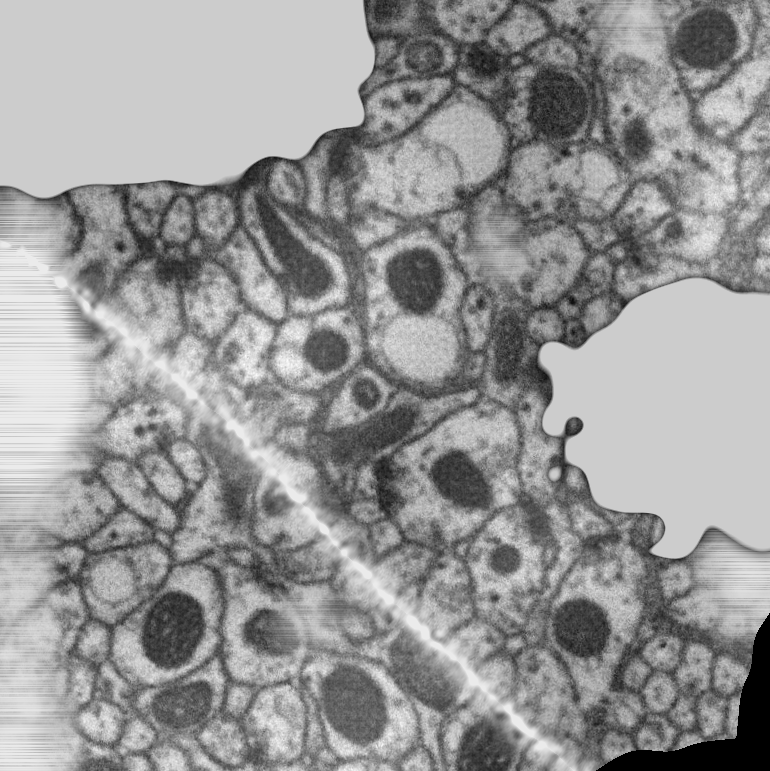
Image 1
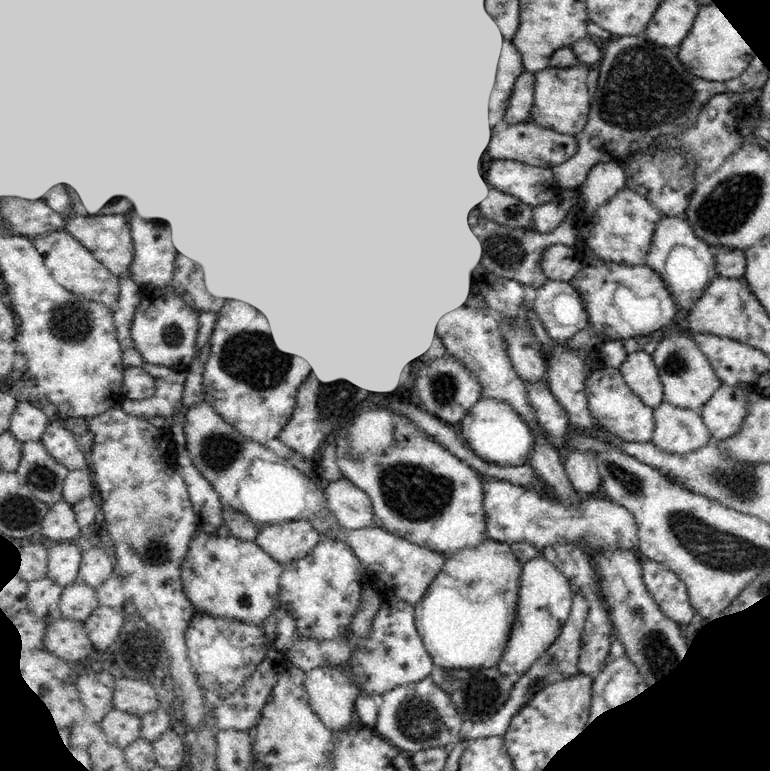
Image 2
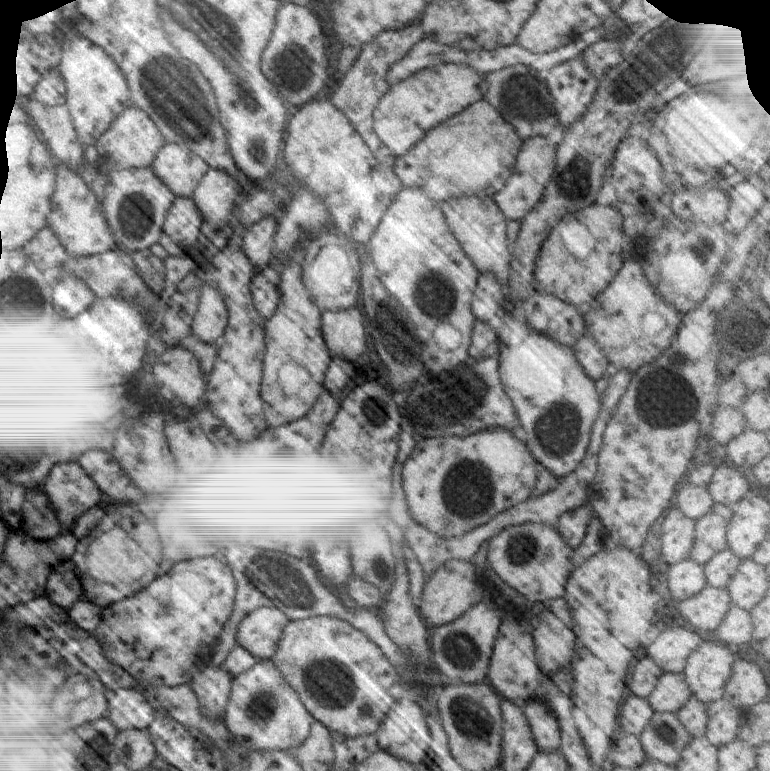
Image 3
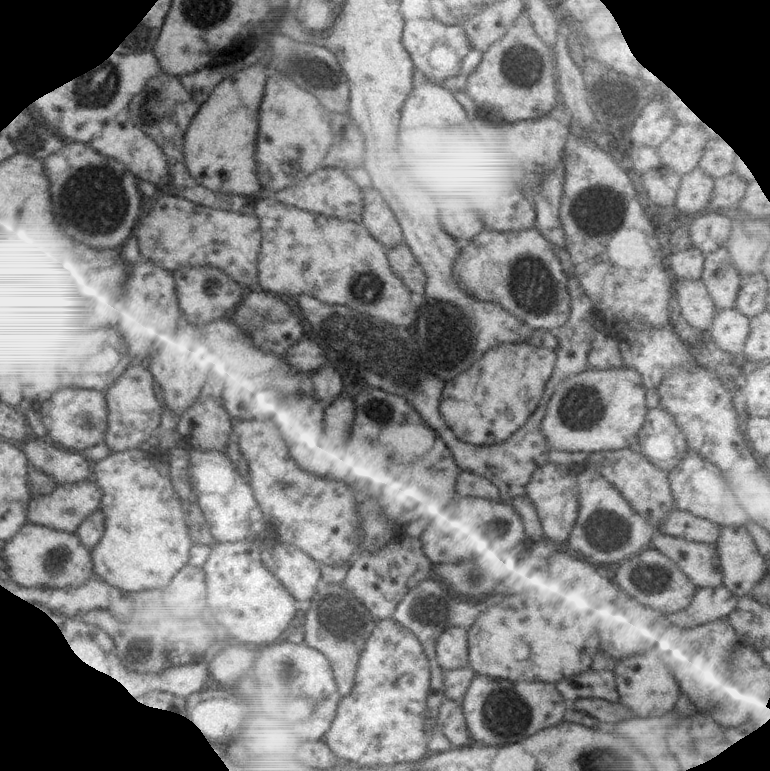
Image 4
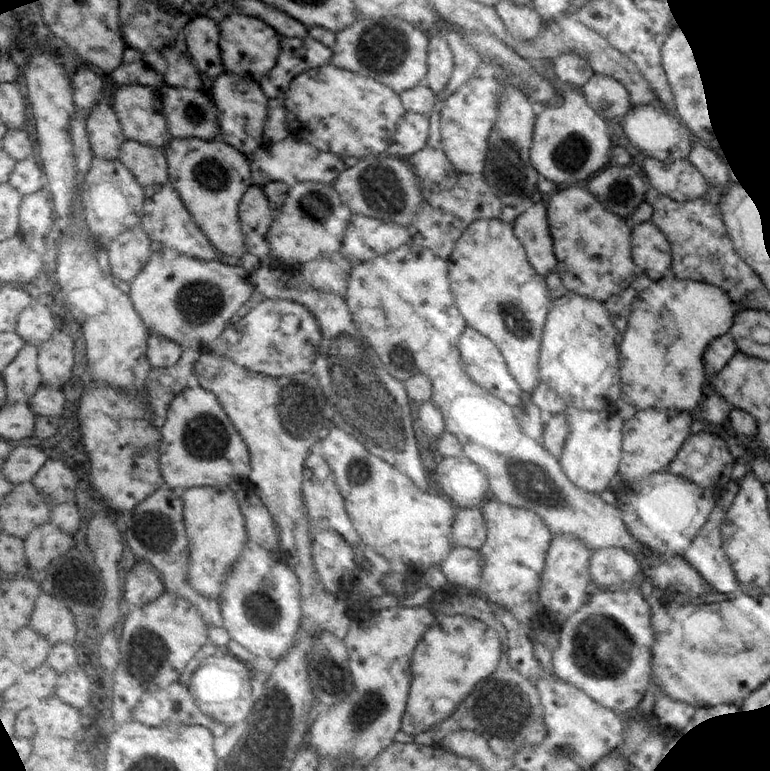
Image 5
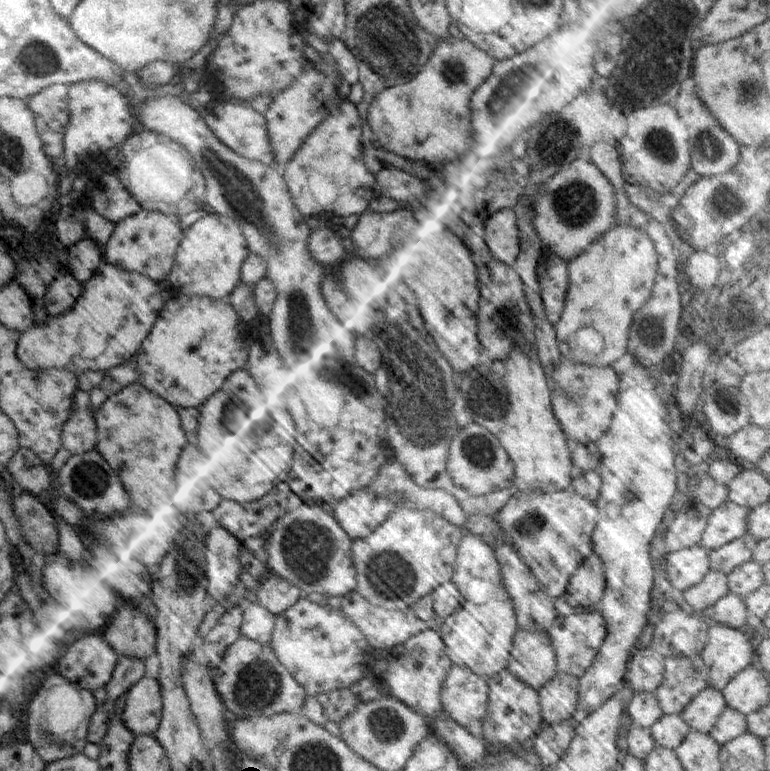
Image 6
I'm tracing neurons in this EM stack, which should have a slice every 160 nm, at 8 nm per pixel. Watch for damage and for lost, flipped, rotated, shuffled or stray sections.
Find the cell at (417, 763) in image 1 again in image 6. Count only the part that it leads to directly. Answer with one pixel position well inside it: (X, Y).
(417, 670)

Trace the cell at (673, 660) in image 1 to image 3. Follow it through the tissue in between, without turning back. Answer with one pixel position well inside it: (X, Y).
(670, 652)

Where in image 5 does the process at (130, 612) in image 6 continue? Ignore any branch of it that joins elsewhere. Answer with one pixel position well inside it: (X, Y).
(522, 22)

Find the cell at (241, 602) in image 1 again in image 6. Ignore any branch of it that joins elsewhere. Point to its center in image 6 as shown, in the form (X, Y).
(276, 595)

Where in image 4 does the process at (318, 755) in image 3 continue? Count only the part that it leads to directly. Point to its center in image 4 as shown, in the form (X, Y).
(605, 711)

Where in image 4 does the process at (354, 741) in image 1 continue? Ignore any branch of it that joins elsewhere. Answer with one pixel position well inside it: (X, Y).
(560, 634)

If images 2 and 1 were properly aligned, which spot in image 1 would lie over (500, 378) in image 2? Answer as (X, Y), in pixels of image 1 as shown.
(283, 312)

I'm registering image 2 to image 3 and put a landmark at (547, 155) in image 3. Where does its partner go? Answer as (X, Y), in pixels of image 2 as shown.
(405, 667)

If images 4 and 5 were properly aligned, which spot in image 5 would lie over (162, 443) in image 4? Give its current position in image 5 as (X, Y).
(621, 408)

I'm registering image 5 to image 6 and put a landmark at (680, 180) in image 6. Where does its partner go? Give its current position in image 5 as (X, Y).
(192, 679)

